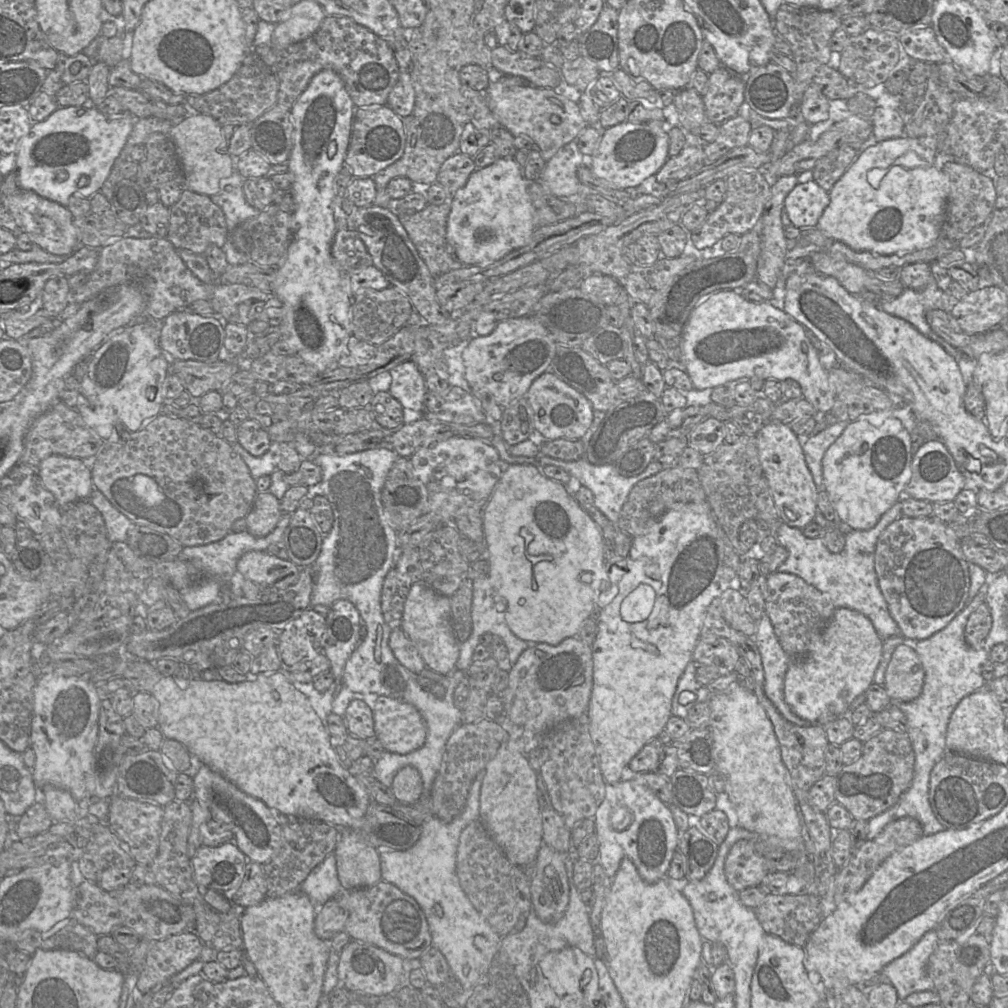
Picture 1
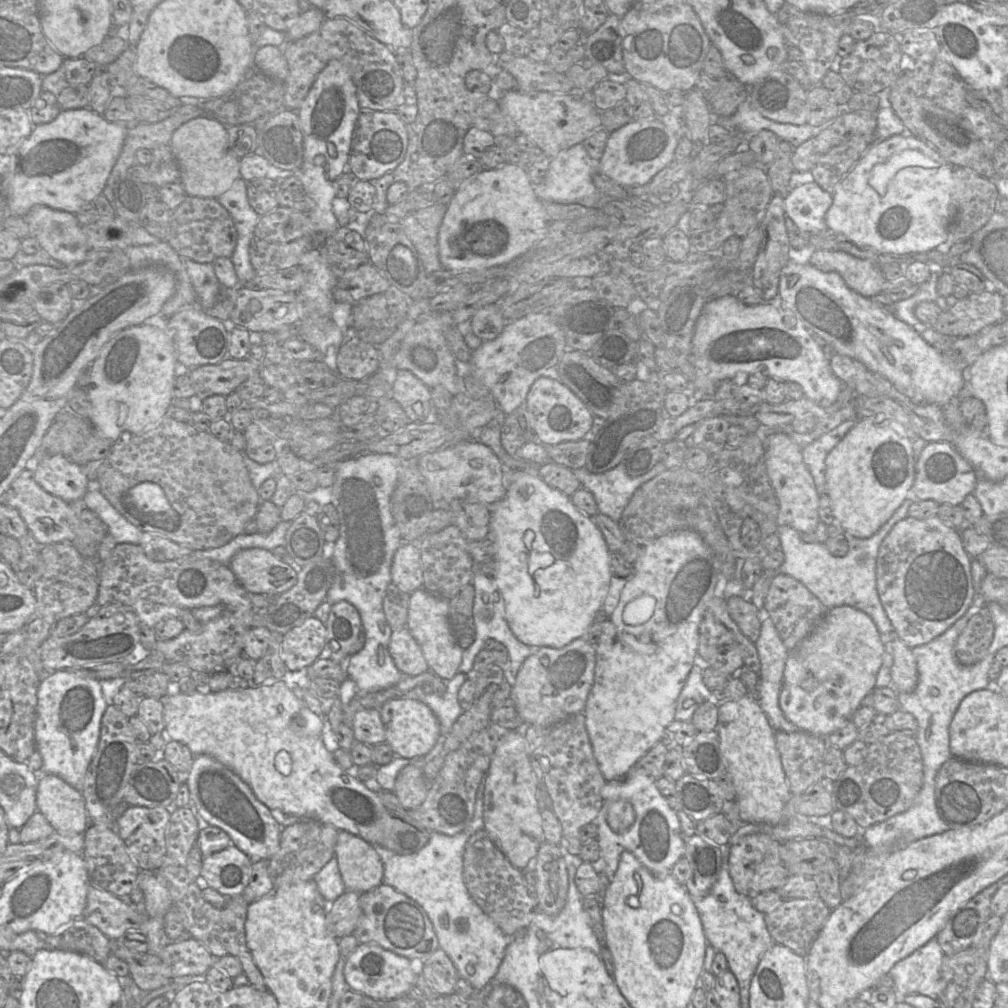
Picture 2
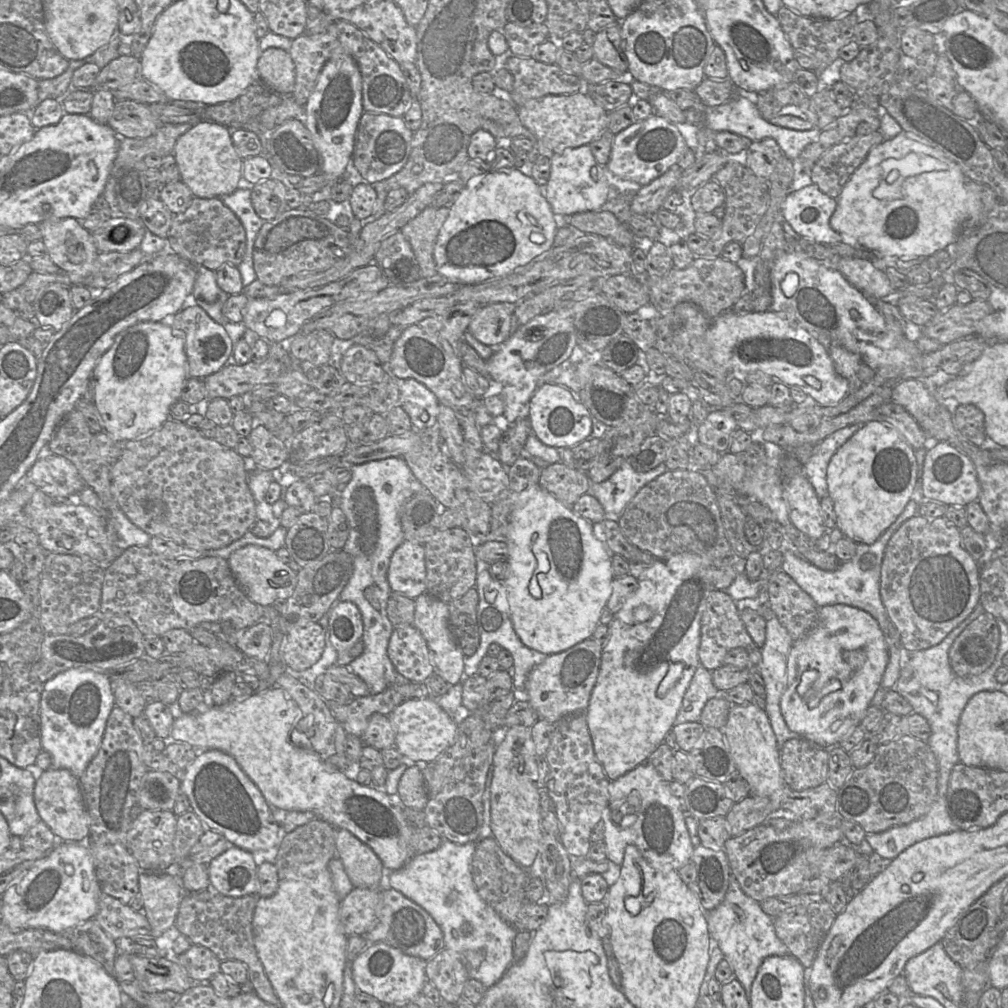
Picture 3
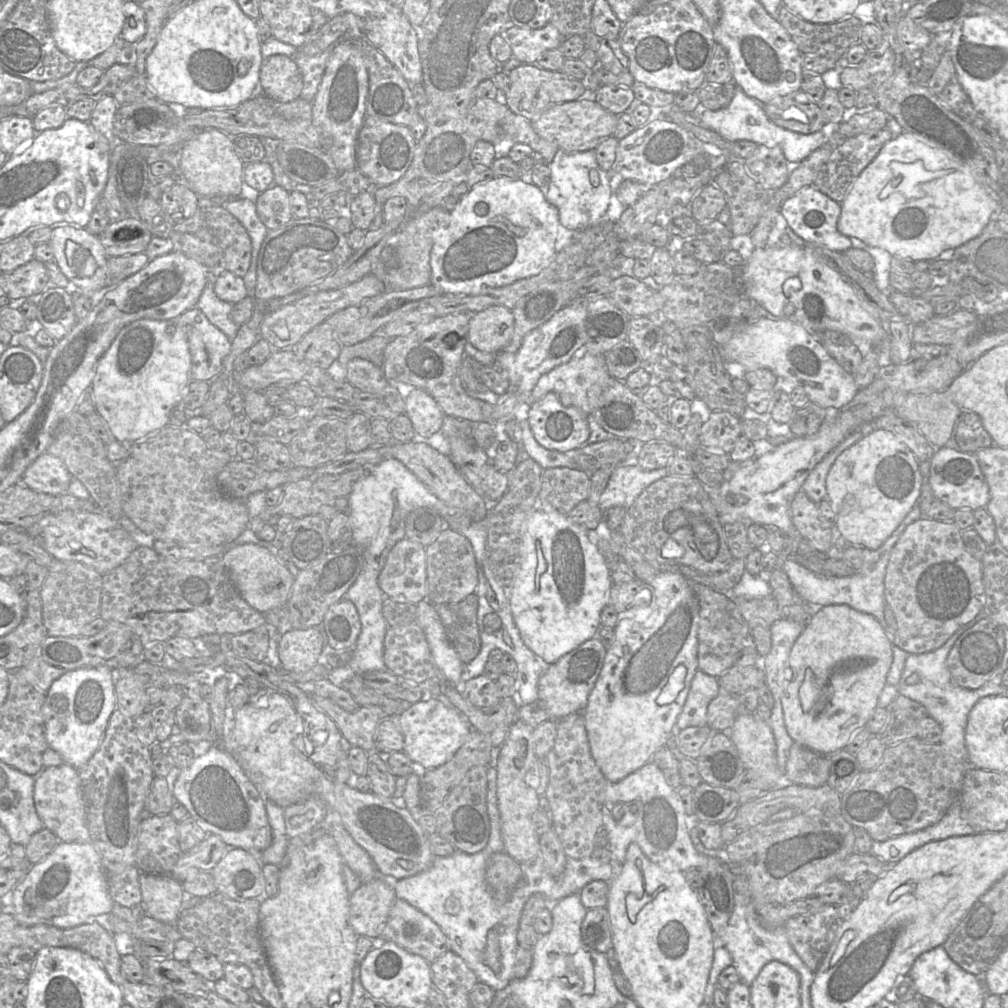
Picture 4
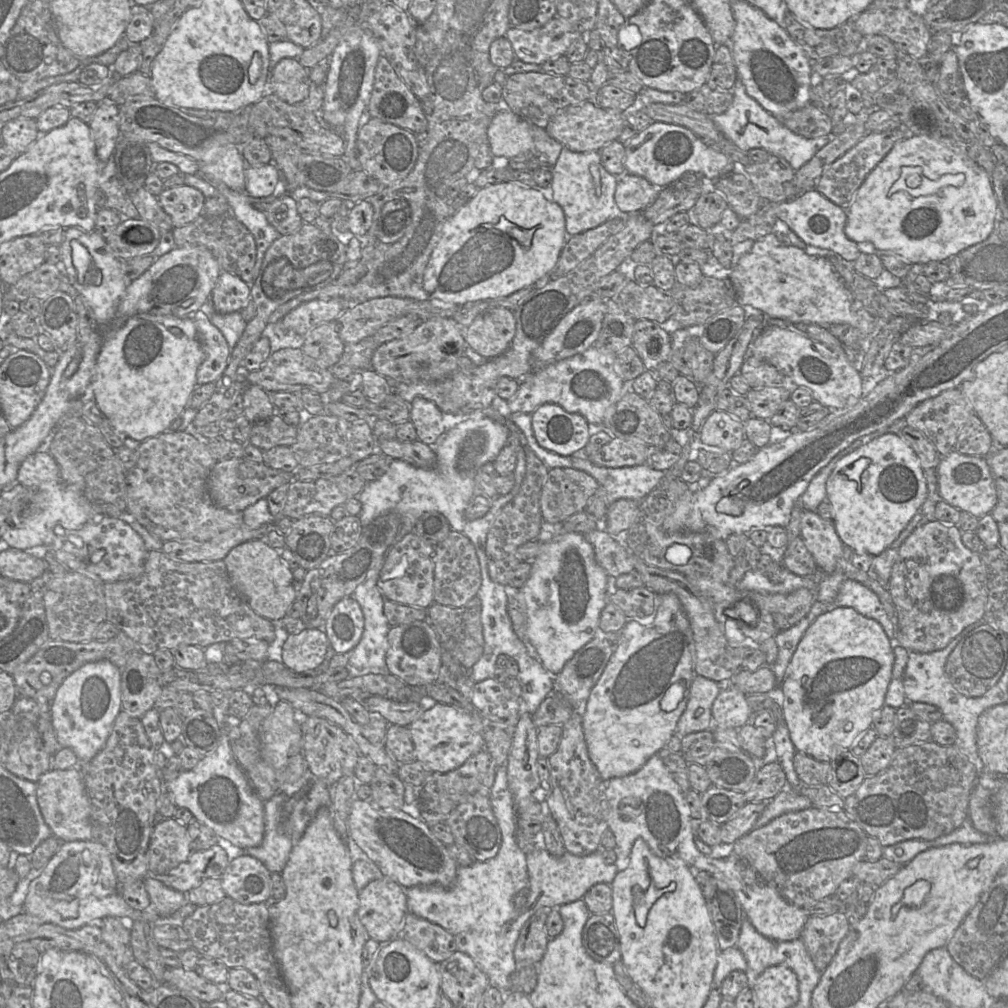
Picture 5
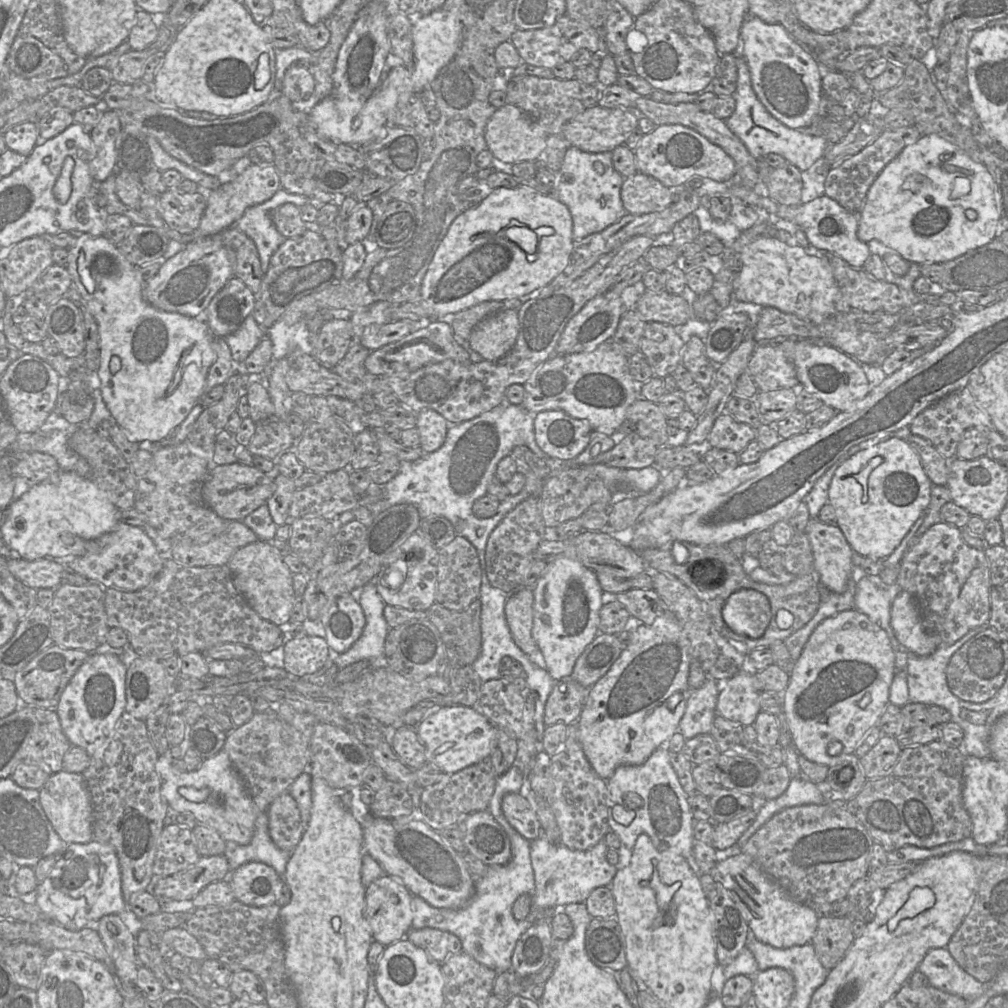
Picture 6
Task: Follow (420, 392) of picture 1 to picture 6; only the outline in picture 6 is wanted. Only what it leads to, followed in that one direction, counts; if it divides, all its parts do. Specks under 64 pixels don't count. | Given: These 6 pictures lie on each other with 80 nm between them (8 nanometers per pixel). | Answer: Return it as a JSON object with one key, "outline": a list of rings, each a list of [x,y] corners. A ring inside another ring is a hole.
{"outline":[[[423,409],[416,414],[416,417],[416,429],[420,437],[420,447],[424,453],[438,450],[446,440],[448,429],[456,425],[432,409]]]}

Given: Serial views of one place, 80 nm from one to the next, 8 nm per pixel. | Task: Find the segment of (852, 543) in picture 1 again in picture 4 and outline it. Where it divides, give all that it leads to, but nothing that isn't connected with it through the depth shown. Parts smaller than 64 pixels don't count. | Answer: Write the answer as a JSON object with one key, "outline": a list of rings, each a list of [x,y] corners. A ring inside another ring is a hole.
{"outline":[[[919,499],[896,528],[896,530],[876,550],[863,548],[862,566],[851,576],[838,577],[816,574],[791,558],[787,558],[783,571],[787,574],[794,590],[811,606],[823,607],[833,604],[846,604],[853,609],[872,615],[877,619],[886,635],[892,633],[884,617],[884,578],[890,553],[908,525],[922,517]]]}

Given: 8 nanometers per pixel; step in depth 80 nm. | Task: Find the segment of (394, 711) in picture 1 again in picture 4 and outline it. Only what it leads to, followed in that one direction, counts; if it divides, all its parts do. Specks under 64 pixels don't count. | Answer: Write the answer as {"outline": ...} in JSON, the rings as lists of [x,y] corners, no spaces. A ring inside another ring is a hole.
{"outline":[[[433,697],[410,704],[397,718],[404,737],[403,752],[425,769],[436,768],[448,762],[463,745],[472,729],[458,710]]]}

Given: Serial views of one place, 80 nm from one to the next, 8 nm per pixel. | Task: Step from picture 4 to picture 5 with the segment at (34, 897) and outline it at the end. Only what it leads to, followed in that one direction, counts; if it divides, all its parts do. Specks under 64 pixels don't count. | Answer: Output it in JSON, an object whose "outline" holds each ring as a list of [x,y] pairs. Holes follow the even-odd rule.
{"outline":[[[95,840],[61,842],[58,851],[43,868],[41,874],[29,884],[23,909],[42,922],[52,923],[68,930],[78,929],[90,924],[93,919],[106,916],[129,917],[135,921],[144,913],[132,909],[124,901],[119,893],[119,883],[110,854],[103,844]]]}

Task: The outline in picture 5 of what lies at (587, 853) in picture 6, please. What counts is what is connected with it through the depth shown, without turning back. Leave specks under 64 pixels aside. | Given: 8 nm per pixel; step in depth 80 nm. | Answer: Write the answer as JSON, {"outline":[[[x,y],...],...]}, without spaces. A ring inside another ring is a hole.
{"outline":[[[537,846],[527,854],[527,870],[529,896],[526,908],[536,906],[536,909],[542,907],[558,909],[563,904],[582,899],[595,884],[611,884],[618,873],[615,864],[604,862],[601,851],[595,851],[587,856],[576,856],[566,851],[562,856],[554,857],[541,846]]]}

